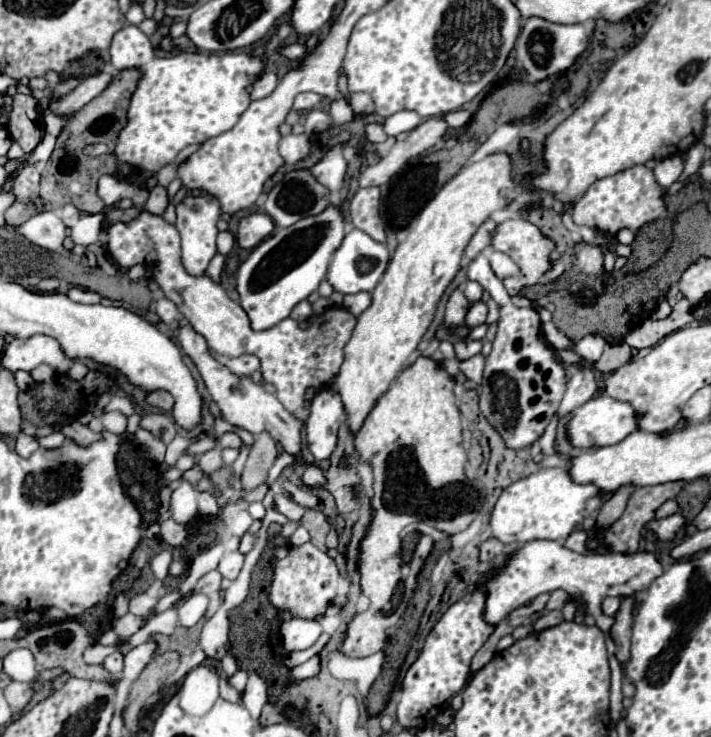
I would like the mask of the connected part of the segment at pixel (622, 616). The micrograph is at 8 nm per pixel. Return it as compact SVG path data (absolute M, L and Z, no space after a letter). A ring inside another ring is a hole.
M633 597L623 599L619 615L615 615L615 625L611 627L611 637L617 645L617 659L625 665L629 659L629 641L631 641L631 621L633 621Z

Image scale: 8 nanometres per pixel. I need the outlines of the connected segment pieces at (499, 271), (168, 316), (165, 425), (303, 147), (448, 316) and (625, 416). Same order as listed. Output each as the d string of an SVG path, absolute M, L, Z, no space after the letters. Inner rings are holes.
M493 251L493 255L489 257L489 263L491 263L491 267L499 279L505 279L505 277L519 273L517 263L509 255L503 255L501 251Z
M165 297L155 301L155 313L161 317L161 321L163 321L165 325L171 325L173 319L177 317L177 309L175 309L175 305L173 305L169 299L165 299Z
M146 413L140 423L143 429L149 429L155 433L155 437L163 439L165 443L171 443L175 437L175 422L173 418L164 413Z
M285 135L279 141L279 155L285 159L285 163L297 163L309 155L309 137L303 135Z
M459 287L453 289L451 295L449 295L449 299L447 299L447 305L445 305L445 323L447 323L449 327L463 325L467 307L469 307L469 301L467 301L467 297L463 295L463 291L461 291Z
M593 397L591 401L587 401L585 405L581 405L581 407L577 407L577 409L573 411L573 417L569 419L569 423L567 423L565 429L567 429L567 439L569 439L569 443L571 443L575 449L591 449L593 445L595 445L595 447L615 445L615 443L623 441L629 433L633 433L637 427L635 427L635 413L631 411L631 405L629 405L629 403L619 403L619 401L611 399L611 397Z

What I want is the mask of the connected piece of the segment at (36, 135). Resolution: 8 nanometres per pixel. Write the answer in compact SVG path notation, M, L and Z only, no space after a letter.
M15 93L13 97L13 111L9 115L7 133L15 143L21 145L21 149L29 155L43 139L45 127L41 121L43 109L41 101L35 99L31 93Z

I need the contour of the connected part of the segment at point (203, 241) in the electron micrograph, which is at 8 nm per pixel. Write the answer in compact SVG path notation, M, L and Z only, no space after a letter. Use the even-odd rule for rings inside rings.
M189 195L183 197L177 205L175 205L175 227L181 235L181 259L183 259L183 267L187 273L191 275L203 275L209 261L213 259L213 255L217 253L215 247L215 239L217 239L217 221L221 219L221 203L219 199L211 197L211 195Z

